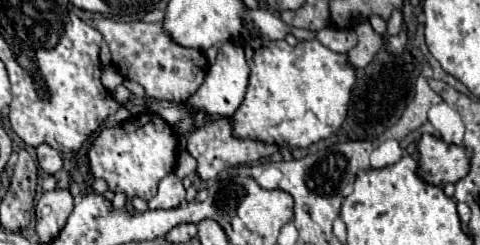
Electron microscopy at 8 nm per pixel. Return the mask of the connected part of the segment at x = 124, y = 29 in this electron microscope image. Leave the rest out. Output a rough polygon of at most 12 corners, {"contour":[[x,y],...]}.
{"contour":[[161,22],[93,24],[123,78],[181,100],[203,84],[203,50]]}

